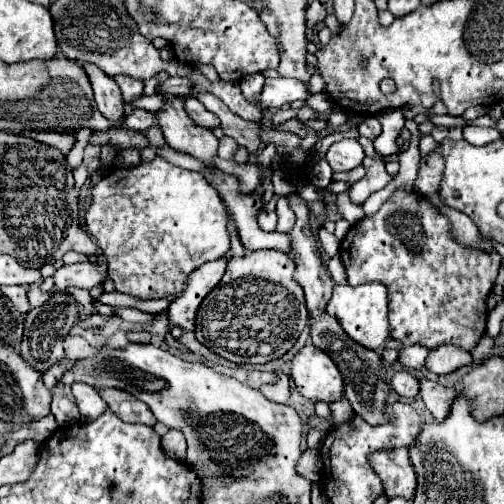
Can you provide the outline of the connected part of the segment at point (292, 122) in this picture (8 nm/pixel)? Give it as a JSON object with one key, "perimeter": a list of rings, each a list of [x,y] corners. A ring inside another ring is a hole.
{"perimeter":[[[292,118],[280,126],[273,126],[273,127],[278,128],[279,130],[286,130],[292,132],[300,136],[301,138],[306,137],[306,130],[304,129],[303,123],[298,121],[297,118]]]}

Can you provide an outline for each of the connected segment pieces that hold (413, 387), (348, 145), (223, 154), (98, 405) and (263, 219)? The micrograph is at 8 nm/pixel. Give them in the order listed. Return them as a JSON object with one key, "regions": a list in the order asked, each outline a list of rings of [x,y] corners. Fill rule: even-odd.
{"regions":[[[[396,372],[390,380],[392,390],[396,390],[396,394],[404,396],[404,398],[414,398],[420,390],[420,382],[412,372]]],[[[344,138],[336,144],[332,144],[330,150],[326,152],[326,162],[330,164],[330,168],[334,172],[354,170],[356,166],[362,164],[362,160],[364,160],[364,150],[362,150],[360,142],[354,138]]],[[[222,136],[222,138],[220,138],[218,156],[220,156],[220,158],[232,158],[232,154],[236,152],[236,148],[238,148],[238,144],[236,144],[234,138],[230,138],[230,136]]],[[[84,382],[72,384],[72,394],[76,398],[76,406],[78,406],[84,420],[94,420],[96,416],[100,416],[108,408],[106,402],[100,398],[100,394]]],[[[260,212],[258,224],[260,228],[266,228],[266,232],[272,232],[276,228],[276,212]]]]}

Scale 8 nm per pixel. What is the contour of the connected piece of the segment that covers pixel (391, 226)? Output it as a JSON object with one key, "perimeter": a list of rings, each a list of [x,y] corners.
{"perimeter":[[[396,190],[374,216],[364,216],[348,230],[340,244],[340,258],[348,274],[348,284],[376,280],[388,288],[388,320],[390,336],[394,340],[400,340],[402,344],[422,344],[430,350],[442,344],[454,344],[472,352],[484,336],[488,314],[486,298],[494,286],[502,258],[498,252],[486,254],[456,244],[450,236],[448,218],[438,214],[420,194],[404,194]]]}

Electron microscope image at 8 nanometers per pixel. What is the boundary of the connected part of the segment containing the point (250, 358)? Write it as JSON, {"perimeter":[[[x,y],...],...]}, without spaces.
{"perimeter":[[[280,250],[230,258],[224,278],[198,308],[196,340],[234,364],[266,364],[286,354],[308,324],[304,292],[294,280],[294,270],[294,260]]]}

